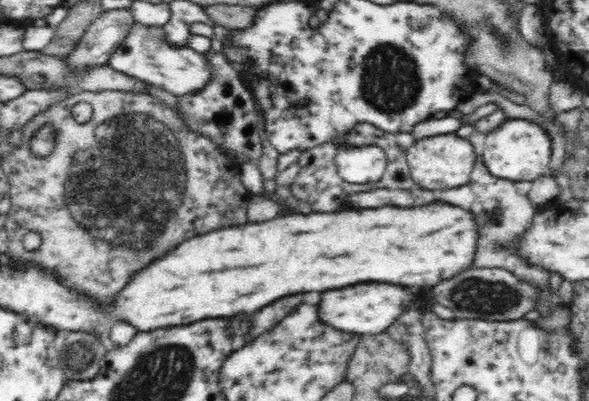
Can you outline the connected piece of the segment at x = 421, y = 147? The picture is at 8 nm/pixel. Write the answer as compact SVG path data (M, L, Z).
M453 133L439 135L439 137L427 137L417 141L413 147L407 149L407 163L411 169L411 175L415 183L423 189L453 189L469 183L469 175L475 167L477 155L473 153L473 147L467 139L461 139Z

